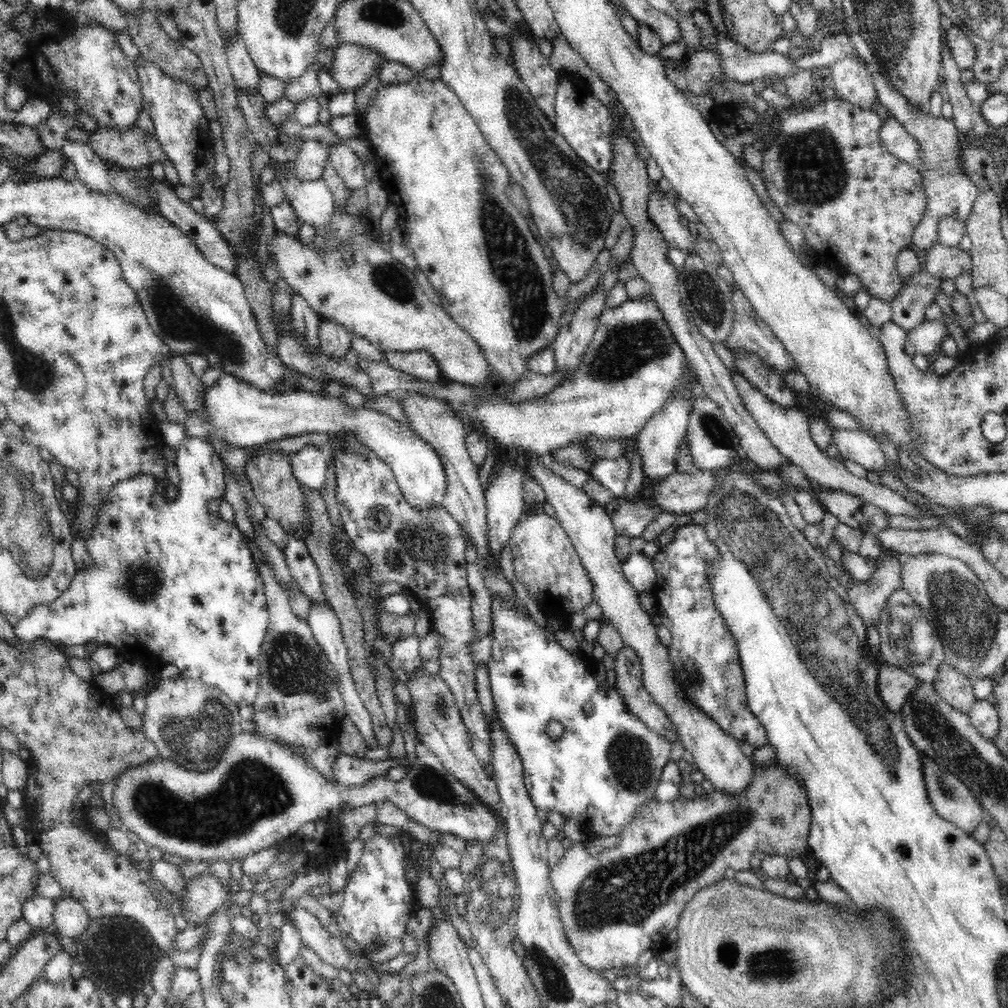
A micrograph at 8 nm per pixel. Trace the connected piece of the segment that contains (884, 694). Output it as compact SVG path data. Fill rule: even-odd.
M883 663L878 669L878 696L887 710L900 712L919 682L911 671Z

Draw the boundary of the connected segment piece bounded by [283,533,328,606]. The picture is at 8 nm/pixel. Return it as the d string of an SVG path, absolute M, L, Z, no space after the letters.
M296 533L288 534L287 548L284 549L283 553L286 563L288 563L290 576L309 599L311 606L328 604L328 600L324 597L316 563L308 552L305 540L300 539Z

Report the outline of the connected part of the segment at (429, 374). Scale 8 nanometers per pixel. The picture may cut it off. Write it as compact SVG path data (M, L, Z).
M410 351L387 357L390 366L403 373L416 377L419 381L436 382L440 380L441 370L438 361L426 351Z

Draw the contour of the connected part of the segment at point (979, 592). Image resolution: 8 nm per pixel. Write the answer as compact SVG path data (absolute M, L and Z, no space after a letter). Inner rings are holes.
M946 554L903 555L899 558L902 588L914 598L922 612L928 614L943 644L945 662L968 677L982 662L994 640L999 609L988 597L982 580L960 558Z

